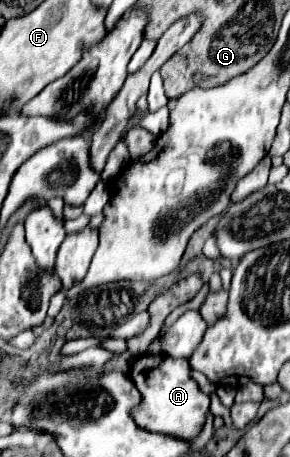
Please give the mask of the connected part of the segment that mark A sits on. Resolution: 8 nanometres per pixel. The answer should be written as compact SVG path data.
M163 353L141 355L131 363L131 381L141 393L141 403L131 409L131 417L141 429L183 441L193 441L201 433L211 401L191 377L187 359L173 359Z

